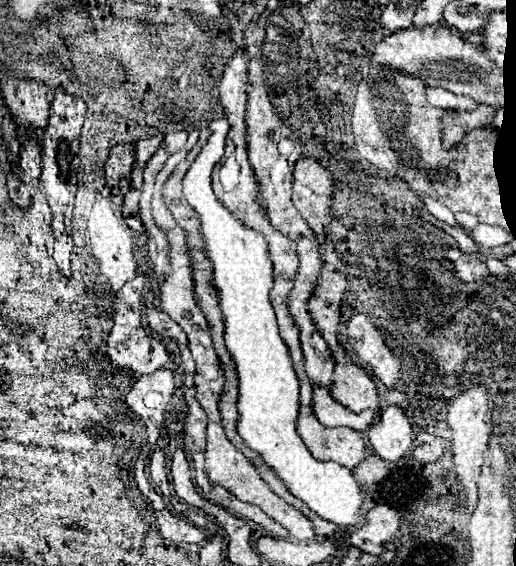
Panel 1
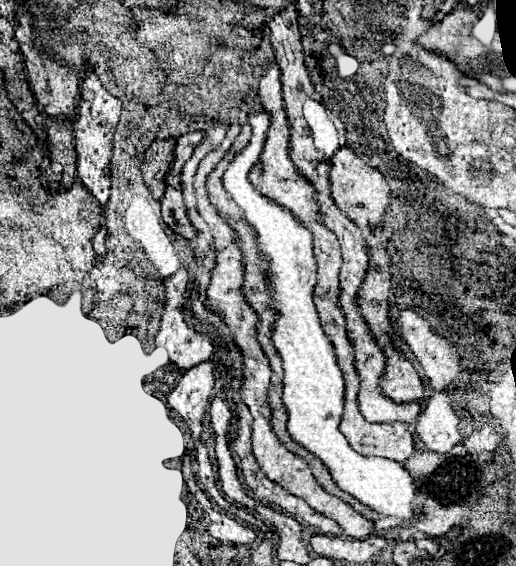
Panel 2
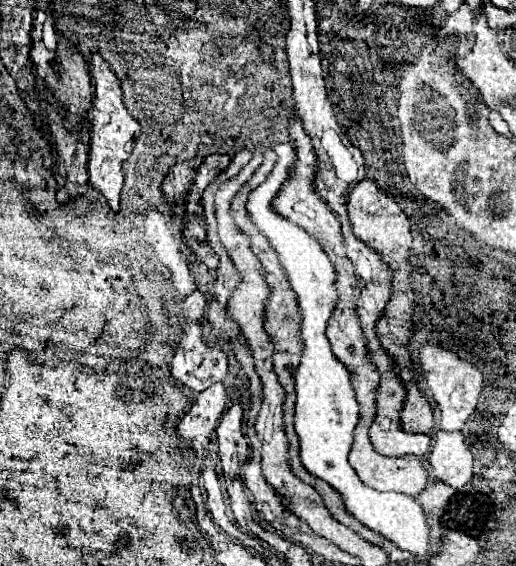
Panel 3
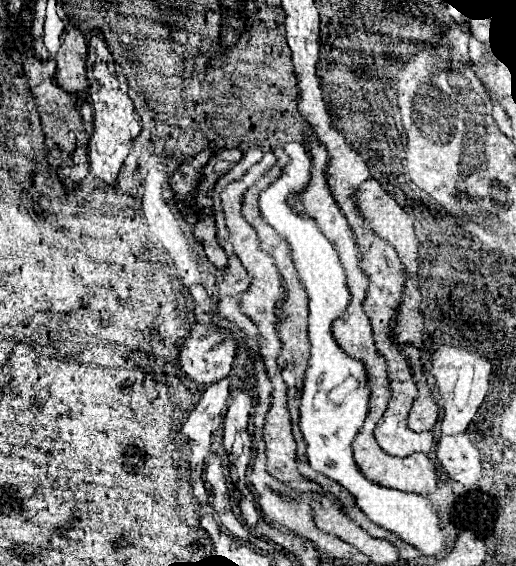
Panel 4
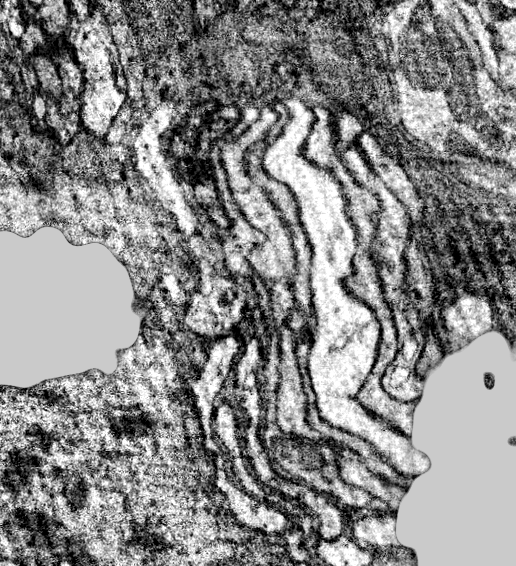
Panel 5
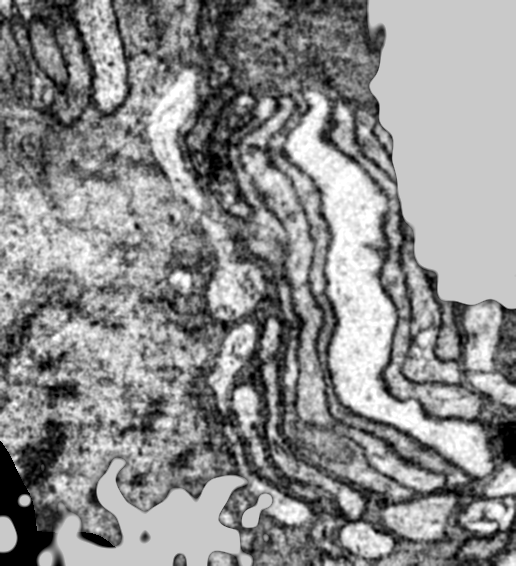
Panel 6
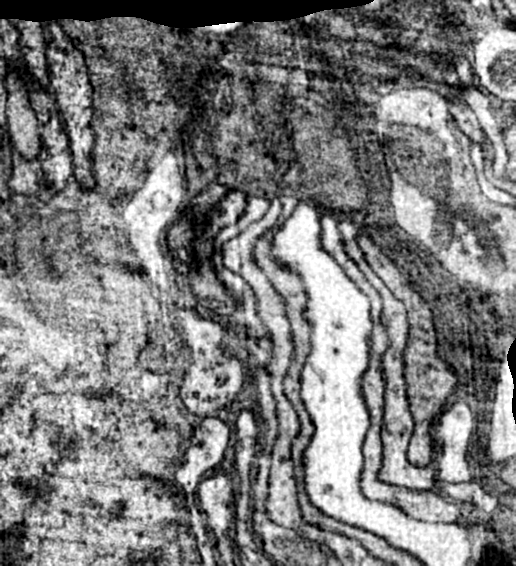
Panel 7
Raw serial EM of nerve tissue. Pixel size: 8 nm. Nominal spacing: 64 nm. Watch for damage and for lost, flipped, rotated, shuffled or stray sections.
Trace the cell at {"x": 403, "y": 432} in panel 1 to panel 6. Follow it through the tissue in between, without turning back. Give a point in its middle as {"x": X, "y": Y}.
{"x": 494, "y": 385}

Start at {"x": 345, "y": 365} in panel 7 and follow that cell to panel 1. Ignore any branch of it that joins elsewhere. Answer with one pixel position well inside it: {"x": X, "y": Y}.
{"x": 241, "y": 273}

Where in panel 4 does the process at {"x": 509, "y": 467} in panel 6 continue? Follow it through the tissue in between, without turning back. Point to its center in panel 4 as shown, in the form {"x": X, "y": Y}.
{"x": 469, "y": 551}

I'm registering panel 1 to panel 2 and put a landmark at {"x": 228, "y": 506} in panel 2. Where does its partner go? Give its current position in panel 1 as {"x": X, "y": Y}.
{"x": 185, "y": 507}

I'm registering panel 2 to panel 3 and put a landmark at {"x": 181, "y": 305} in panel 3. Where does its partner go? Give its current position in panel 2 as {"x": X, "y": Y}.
{"x": 170, "y": 278}

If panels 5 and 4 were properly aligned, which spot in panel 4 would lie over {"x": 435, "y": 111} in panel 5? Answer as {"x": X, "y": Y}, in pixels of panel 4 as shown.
{"x": 447, "y": 164}

